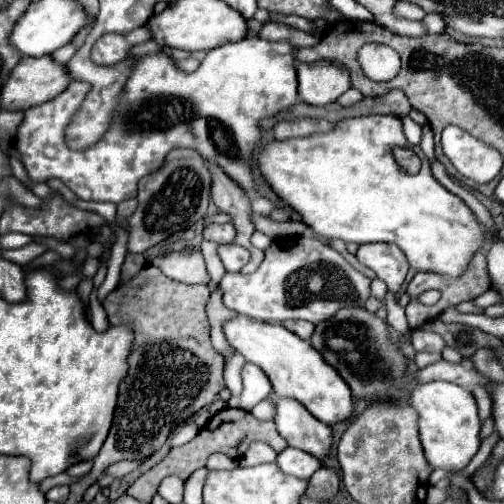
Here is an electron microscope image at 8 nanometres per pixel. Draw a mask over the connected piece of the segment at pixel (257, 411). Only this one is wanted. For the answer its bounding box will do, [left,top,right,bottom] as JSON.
[252,399,274,419]

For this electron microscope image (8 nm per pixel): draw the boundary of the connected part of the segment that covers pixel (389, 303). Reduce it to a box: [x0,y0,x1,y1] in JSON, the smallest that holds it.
[386,293,408,335]

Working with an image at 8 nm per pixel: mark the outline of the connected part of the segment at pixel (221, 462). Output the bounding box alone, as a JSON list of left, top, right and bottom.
[208,455,236,469]

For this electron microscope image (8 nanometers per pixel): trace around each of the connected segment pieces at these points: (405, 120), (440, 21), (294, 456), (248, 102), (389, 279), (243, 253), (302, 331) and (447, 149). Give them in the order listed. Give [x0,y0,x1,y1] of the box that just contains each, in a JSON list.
[[398,117,422,145],[424,13,446,33],[276,447,322,479],[14,37,298,203],[356,243,408,293],[218,243,250,273],[282,321,314,339],[440,125,502,183]]

